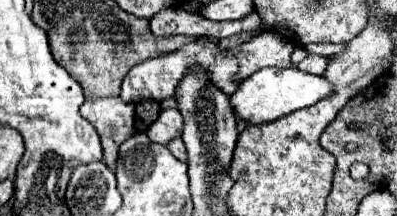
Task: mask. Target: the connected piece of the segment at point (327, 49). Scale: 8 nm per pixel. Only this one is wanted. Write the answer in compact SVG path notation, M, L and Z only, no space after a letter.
M308 44L305 49L308 53L320 53L320 55L335 55L342 52L345 48L344 44Z

